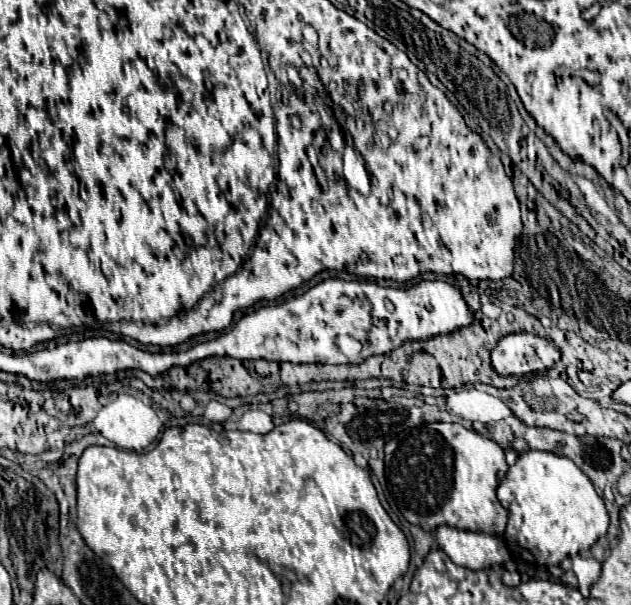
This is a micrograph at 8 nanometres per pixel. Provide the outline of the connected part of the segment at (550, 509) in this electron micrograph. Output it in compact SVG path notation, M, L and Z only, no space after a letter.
M549 451L521 453L501 481L497 497L509 511L503 539L527 563L559 565L561 559L591 549L609 527L609 513L589 477L571 459Z

